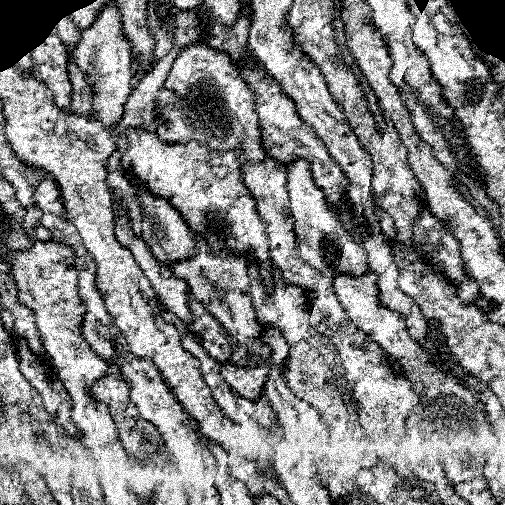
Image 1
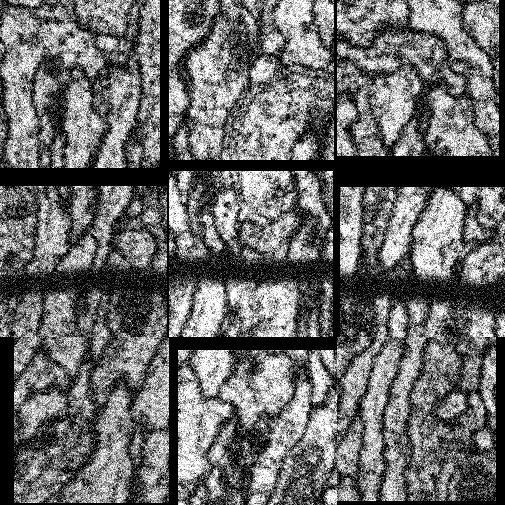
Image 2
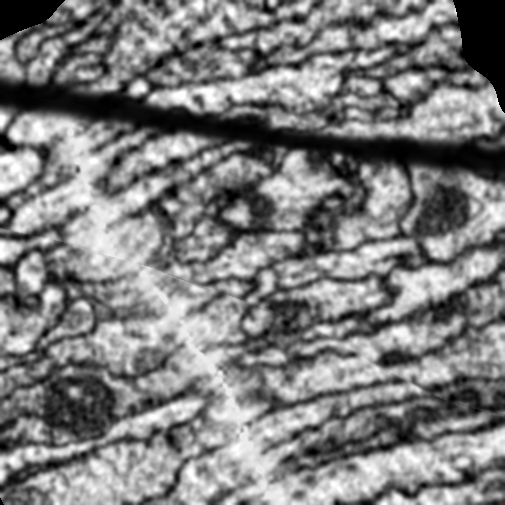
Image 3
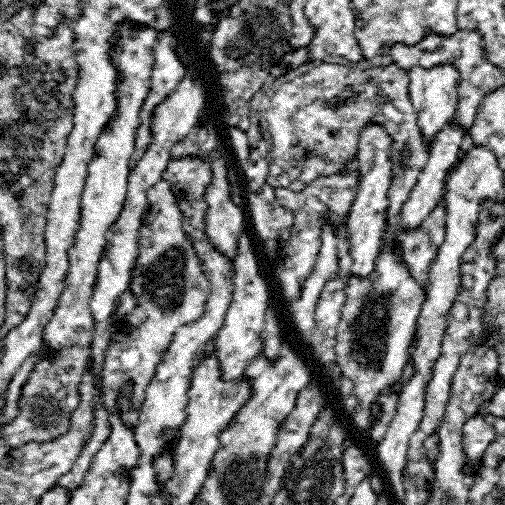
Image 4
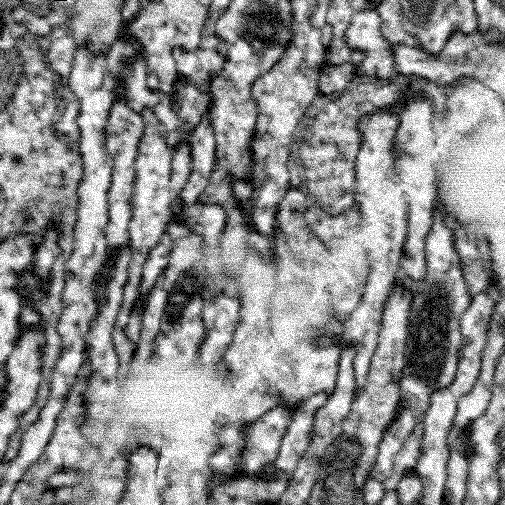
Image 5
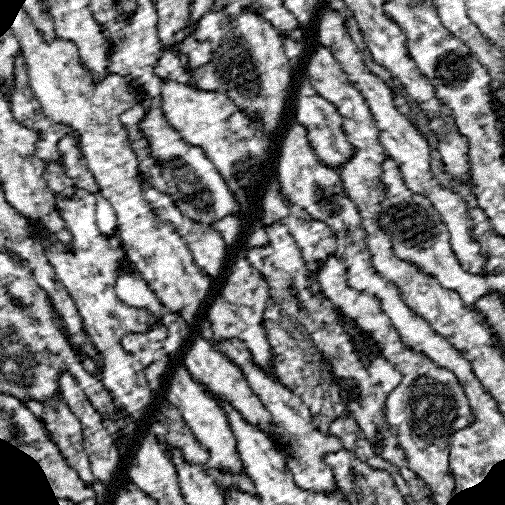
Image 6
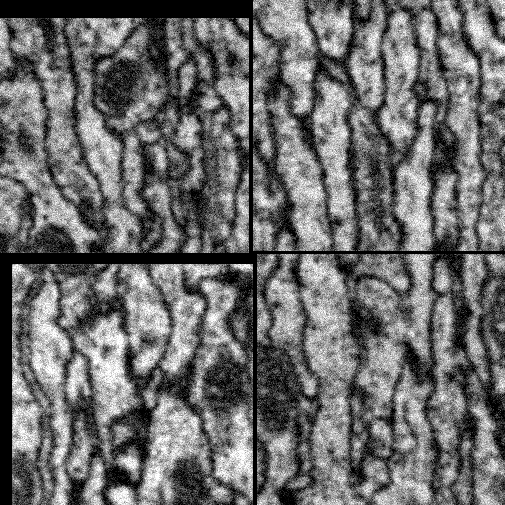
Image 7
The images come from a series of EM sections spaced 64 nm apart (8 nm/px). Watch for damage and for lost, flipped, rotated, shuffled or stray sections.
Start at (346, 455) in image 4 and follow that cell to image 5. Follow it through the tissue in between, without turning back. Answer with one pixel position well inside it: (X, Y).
(374, 491)

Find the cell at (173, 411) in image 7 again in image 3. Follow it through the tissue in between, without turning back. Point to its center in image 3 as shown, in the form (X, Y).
(451, 210)

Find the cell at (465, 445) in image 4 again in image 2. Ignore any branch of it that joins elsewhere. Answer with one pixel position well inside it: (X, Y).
(452, 406)

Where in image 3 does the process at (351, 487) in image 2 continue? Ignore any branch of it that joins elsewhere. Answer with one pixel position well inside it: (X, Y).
(368, 87)

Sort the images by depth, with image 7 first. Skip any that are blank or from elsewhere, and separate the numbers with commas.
7, 6, 1, 3, 5, 2, 4

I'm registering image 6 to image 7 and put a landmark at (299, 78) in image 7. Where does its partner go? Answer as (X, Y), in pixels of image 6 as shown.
(266, 469)

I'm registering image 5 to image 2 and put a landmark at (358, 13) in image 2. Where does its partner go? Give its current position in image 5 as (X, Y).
(429, 35)

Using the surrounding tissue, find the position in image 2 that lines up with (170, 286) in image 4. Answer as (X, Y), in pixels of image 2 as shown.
(137, 319)

